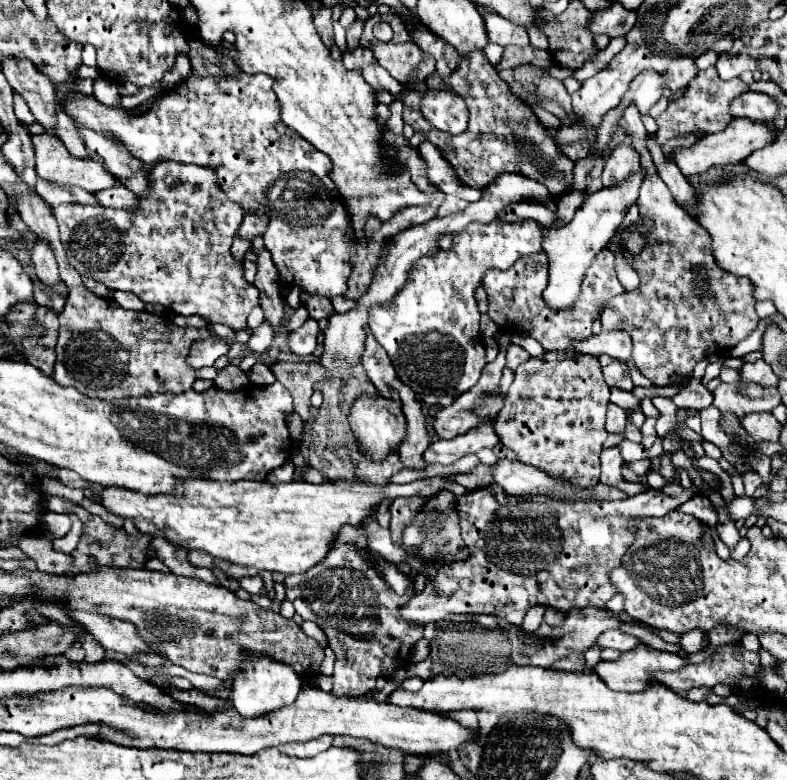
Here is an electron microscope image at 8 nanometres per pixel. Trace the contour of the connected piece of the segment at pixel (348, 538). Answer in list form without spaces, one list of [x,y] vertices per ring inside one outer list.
[[[345,525],[339,531],[335,543],[352,543],[354,537],[359,538],[359,536],[367,536],[367,532],[365,532],[363,526]]]

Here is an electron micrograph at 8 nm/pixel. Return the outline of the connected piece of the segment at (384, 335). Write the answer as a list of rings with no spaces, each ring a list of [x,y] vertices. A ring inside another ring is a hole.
[[[497,220],[493,224],[469,224],[461,234],[453,238],[451,252],[439,250],[433,258],[421,258],[417,266],[409,274],[409,282],[405,288],[395,294],[391,302],[379,304],[369,308],[369,328],[375,340],[387,350],[397,376],[413,388],[417,394],[451,394],[461,396],[463,392],[471,390],[485,362],[485,348],[480,333],[480,312],[475,304],[475,290],[481,286],[481,280],[487,270],[499,268],[505,270],[513,266],[521,256],[535,254],[541,250],[541,226],[533,220],[517,220],[517,222],[503,222]]]

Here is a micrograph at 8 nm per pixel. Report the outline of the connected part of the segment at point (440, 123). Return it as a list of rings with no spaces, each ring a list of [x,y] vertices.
[[[427,90],[421,102],[421,112],[427,118],[427,122],[441,132],[461,134],[467,128],[467,106],[453,92]]]

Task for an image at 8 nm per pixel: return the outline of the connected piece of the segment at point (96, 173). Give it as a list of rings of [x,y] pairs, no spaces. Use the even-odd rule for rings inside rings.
[[[41,134],[41,136],[33,136],[33,148],[35,148],[35,170],[37,176],[59,184],[59,186],[79,186],[87,192],[97,192],[97,190],[105,190],[113,186],[113,176],[105,170],[103,164],[95,162],[95,160],[79,160],[75,156],[69,154],[69,150],[65,148],[65,144],[51,134]]]

